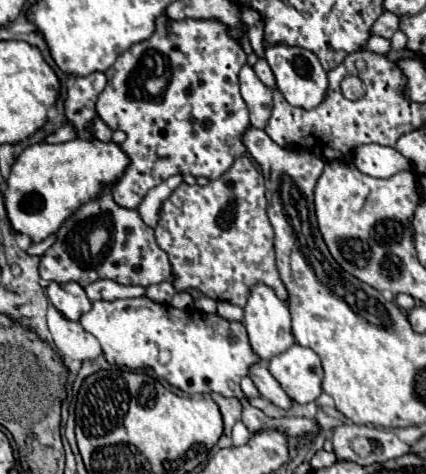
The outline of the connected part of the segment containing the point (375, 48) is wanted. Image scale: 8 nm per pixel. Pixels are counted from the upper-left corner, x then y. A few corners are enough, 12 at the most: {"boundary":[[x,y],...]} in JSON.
{"boundary":[[372,36],[366,48],[376,54],[392,50],[390,40]]}

